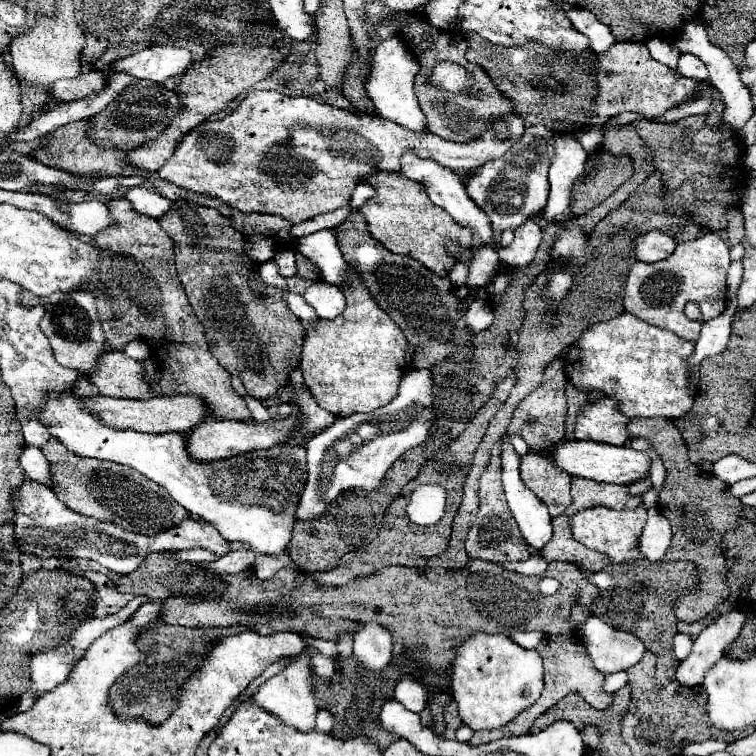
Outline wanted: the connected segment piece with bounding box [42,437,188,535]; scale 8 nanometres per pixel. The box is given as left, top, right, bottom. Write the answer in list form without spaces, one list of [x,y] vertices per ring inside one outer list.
[[[54,437],[48,439],[42,451],[50,463],[54,493],[72,511],[100,521],[116,523],[128,531],[136,531],[142,535],[156,535],[188,519],[188,511],[184,511],[184,507],[180,507],[160,485],[152,483],[130,467],[112,461],[78,457]]]

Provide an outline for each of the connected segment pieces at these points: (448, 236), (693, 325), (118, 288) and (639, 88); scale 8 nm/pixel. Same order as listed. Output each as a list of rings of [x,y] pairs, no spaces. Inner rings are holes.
[[[374,171],[360,181],[376,187],[376,195],[366,201],[362,213],[368,221],[372,237],[378,239],[388,251],[414,257],[430,271],[436,271],[436,275],[448,275],[458,259],[458,255],[448,251],[448,243],[456,241],[460,249],[472,247],[472,233],[468,229],[458,229],[452,217],[444,215],[444,209],[432,205],[422,183],[404,179],[400,173],[392,171]]]
[[[706,233],[694,241],[684,241],[676,245],[676,251],[658,263],[636,261],[630,267],[626,289],[624,289],[624,309],[648,325],[668,329],[686,341],[696,341],[702,329],[702,321],[720,315],[726,309],[724,289],[726,271],[730,265],[728,247],[718,233]],[[688,301],[700,307],[702,321],[690,321],[684,315]]]
[[[126,197],[108,201],[108,209],[116,223],[92,237],[94,247],[100,249],[98,281],[102,289],[96,289],[96,301],[100,305],[98,315],[106,347],[124,351],[130,341],[142,339],[152,349],[152,357],[158,363],[158,385],[162,395],[196,395],[208,403],[214,417],[238,421],[250,419],[244,399],[230,385],[230,375],[208,351],[204,327],[196,319],[176,275],[172,239],[156,219],[134,211]],[[114,307],[122,311],[120,319],[114,319]]]
[[[612,45],[606,55],[592,55],[598,63],[598,69],[592,69],[598,85],[598,93],[594,97],[596,107],[592,109],[592,115],[602,117],[604,121],[624,111],[640,113],[646,119],[658,119],[668,109],[680,107],[688,99],[696,97],[700,87],[708,83],[684,77],[678,69],[670,69],[664,63],[654,61],[646,45]]]

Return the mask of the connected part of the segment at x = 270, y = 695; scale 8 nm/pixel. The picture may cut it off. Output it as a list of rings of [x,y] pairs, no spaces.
[[[300,653],[294,657],[294,661],[280,673],[274,675],[272,679],[268,679],[264,685],[258,687],[258,691],[252,695],[268,713],[276,715],[278,719],[282,719],[284,723],[300,729],[300,731],[312,731],[314,729],[314,721],[316,721],[316,713],[318,713],[318,705],[312,693],[312,669],[308,665],[308,657],[306,653]]]

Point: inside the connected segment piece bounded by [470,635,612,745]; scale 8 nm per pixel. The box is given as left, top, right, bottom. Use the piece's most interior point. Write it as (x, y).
(568, 668)

